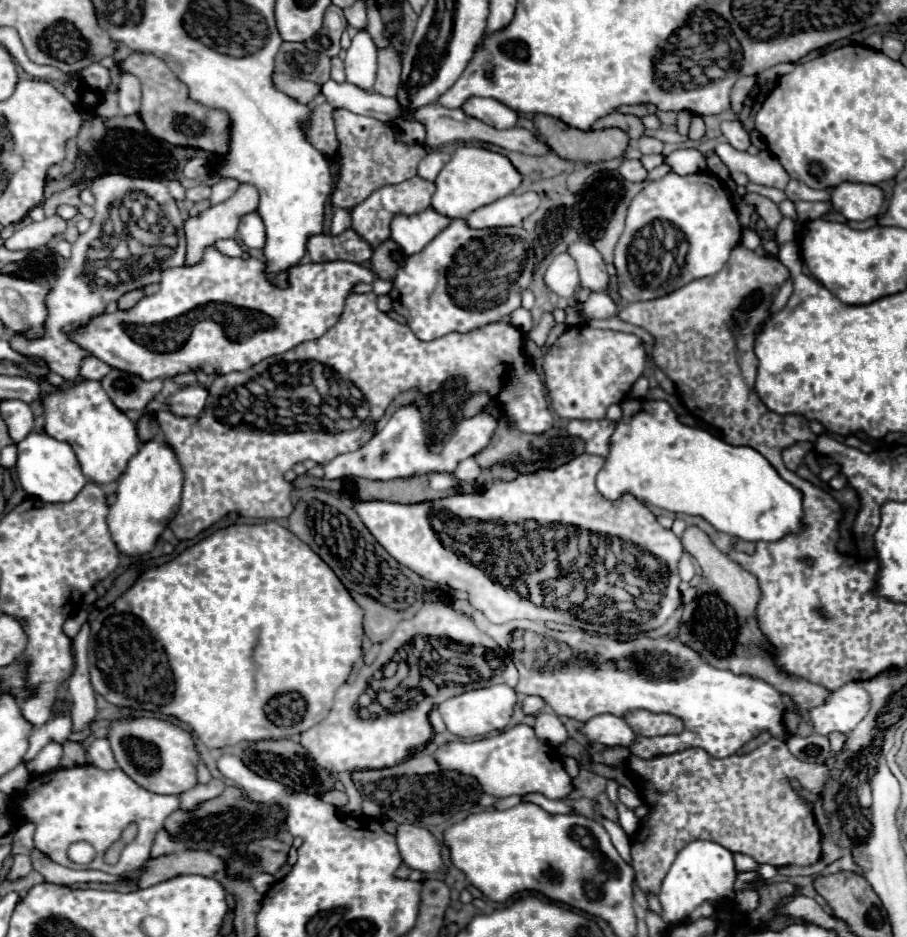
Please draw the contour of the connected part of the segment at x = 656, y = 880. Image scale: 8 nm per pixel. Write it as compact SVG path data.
M830 732L828 740L830 756L826 762L816 764L792 756L786 742L778 738L770 738L750 754L734 754L724 760L704 752L686 752L686 774L680 774L680 760L674 754L666 762L630 756L626 762L628 774L636 778L640 798L648 806L648 816L642 818L642 826L632 840L632 864L638 888L644 894L658 894L676 854L694 840L714 840L730 852L748 854L756 862L776 868L818 862L822 842L812 804L792 790L790 780L798 780L812 794L820 796L824 792L846 734Z

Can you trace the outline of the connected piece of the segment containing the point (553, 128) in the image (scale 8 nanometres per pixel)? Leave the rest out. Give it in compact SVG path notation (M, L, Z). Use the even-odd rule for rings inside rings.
M536 114L534 126L536 126L536 134L538 134L538 138L542 138L542 142L546 142L558 156L572 160L572 162L592 164L592 162L604 162L604 160L620 158L630 144L630 136L620 128L602 128L602 130L588 130L586 132L586 130L572 128L572 126L564 124L562 120L546 116L546 114Z

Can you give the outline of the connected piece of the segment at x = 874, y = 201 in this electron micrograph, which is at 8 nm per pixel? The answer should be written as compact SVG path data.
M842 182L830 192L832 206L848 220L866 220L880 214L884 206L884 190L874 184Z

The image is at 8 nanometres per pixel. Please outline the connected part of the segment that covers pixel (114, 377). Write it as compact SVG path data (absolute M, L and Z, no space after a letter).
M112 368L110 374L102 378L102 388L118 410L144 410L146 404L160 394L162 380L146 382L136 374Z

